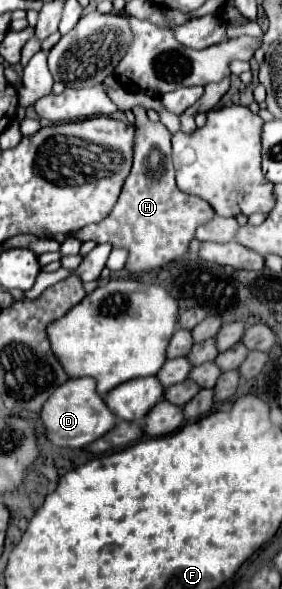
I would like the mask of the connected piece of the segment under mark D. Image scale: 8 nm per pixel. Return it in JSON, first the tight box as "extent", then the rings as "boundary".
{"extent":[41,378,117,448],"boundary":[[[71,378],[47,402],[43,404],[41,410],[41,422],[45,426],[47,438],[61,448],[83,448],[97,438],[101,438],[105,432],[109,432],[115,424],[117,418],[111,414],[107,404],[99,394],[95,394],[95,380],[93,378]]]}

